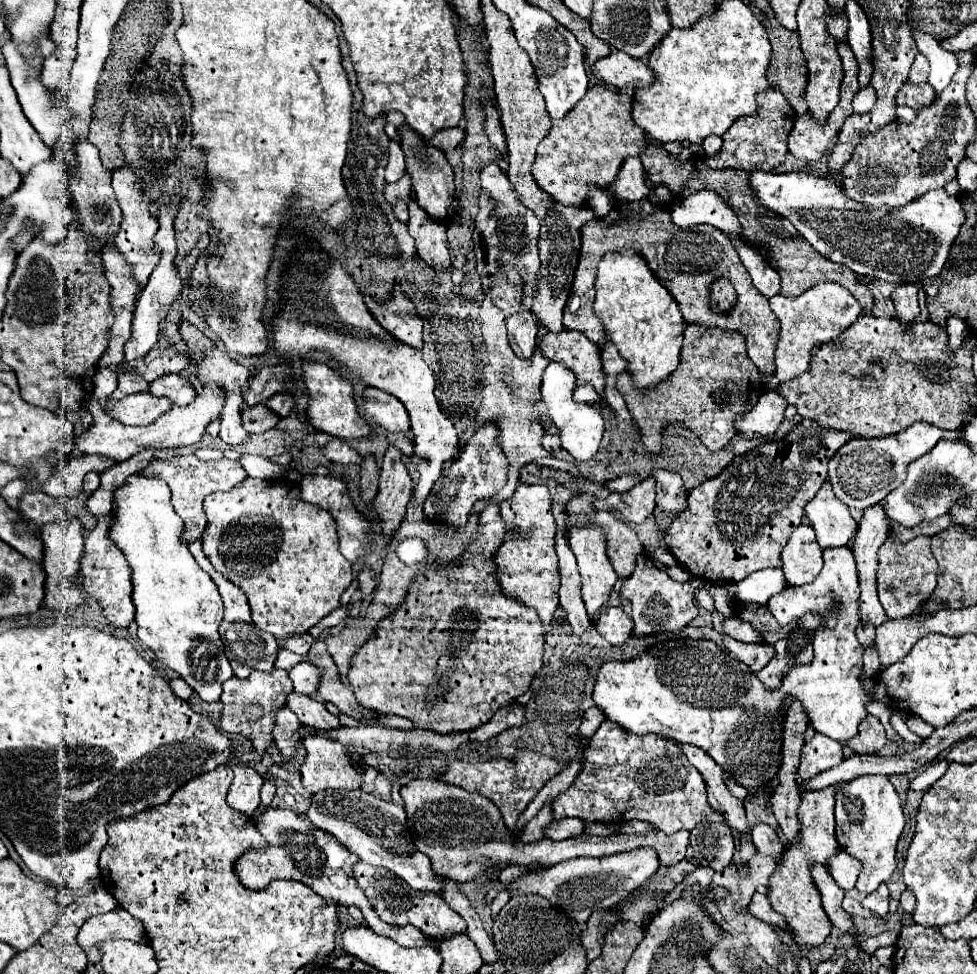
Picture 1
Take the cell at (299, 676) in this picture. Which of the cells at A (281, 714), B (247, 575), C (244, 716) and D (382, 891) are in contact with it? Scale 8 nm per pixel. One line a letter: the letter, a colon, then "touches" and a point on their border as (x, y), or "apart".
A: apart
B: apart
C: touches (291, 680)
D: apart

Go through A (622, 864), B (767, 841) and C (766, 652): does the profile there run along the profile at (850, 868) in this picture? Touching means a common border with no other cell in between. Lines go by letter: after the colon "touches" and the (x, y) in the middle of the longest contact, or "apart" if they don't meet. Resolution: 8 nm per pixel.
A: apart
B: apart
C: apart

